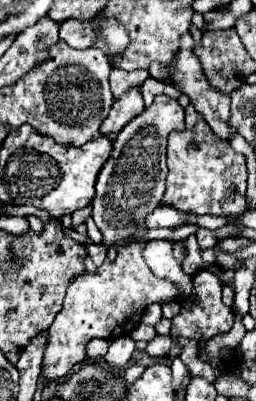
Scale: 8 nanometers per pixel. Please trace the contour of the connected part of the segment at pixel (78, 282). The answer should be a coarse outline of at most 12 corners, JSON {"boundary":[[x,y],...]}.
{"boundary":[[157,95],[117,133],[91,217],[117,247],[49,327],[45,381],[93,337],[129,335],[179,287],[143,259],[183,107]]}

